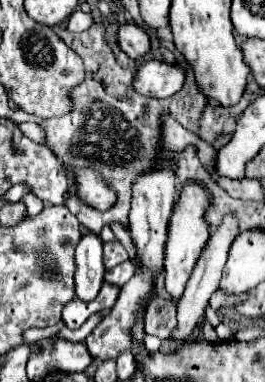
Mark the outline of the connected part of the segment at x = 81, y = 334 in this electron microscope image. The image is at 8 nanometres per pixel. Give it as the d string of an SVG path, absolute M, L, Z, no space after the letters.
M95 312L81 328L77 328L77 330L71 330L71 328L63 328L63 330L59 330L59 336L61 338L67 338L67 340L79 340L79 342L83 342L91 332L93 332L93 328L101 322L101 312Z

